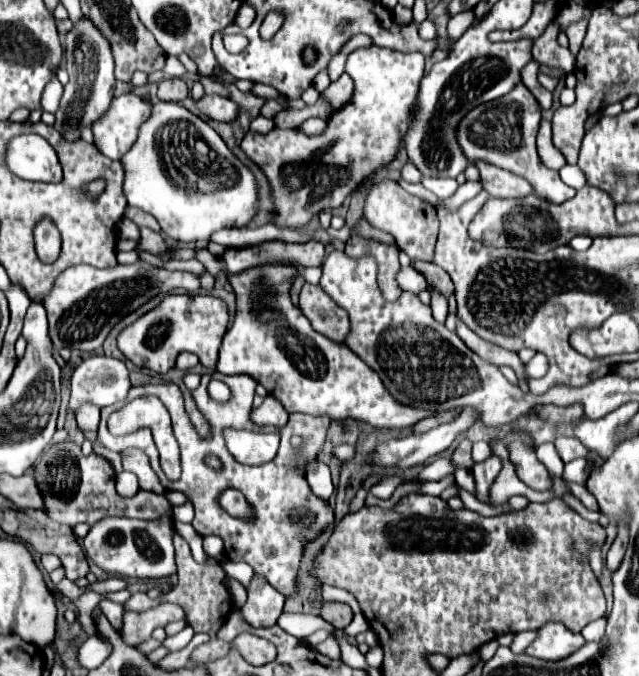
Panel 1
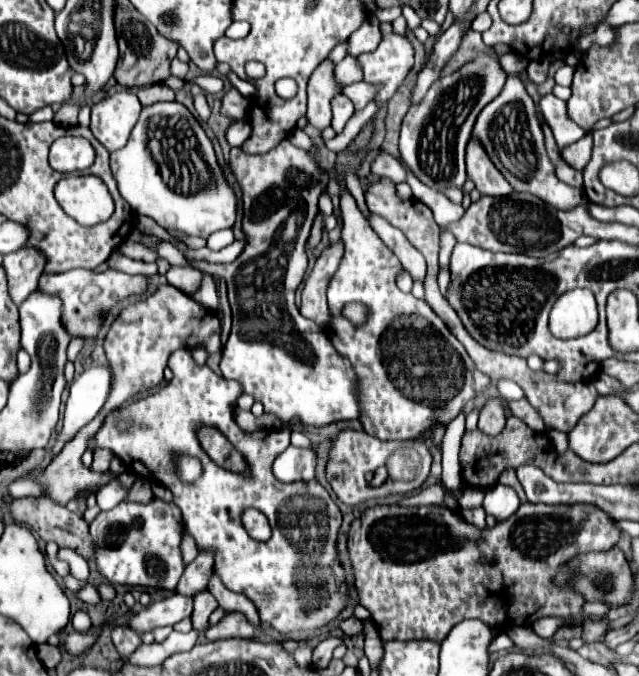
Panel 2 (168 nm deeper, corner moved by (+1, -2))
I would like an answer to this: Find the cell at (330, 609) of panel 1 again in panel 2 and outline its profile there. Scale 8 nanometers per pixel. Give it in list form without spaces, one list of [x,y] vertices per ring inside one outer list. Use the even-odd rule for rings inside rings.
[[[350,616],[350,618],[346,618],[346,620],[340,622],[340,630],[342,630],[346,636],[356,636],[356,634],[362,632],[362,622],[360,622],[358,618]]]

